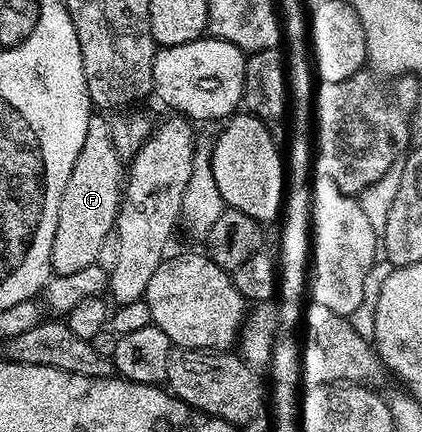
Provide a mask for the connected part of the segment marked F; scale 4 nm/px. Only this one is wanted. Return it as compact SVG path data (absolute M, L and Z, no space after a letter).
M103 116L92 117L88 124L85 142L81 144L81 152L77 152L65 192L61 192L61 204L57 208L57 232L53 236L51 249L52 275L69 276L69 272L81 272L81 268L95 265L101 243L115 228L121 197L121 156L113 148L108 119L99 117Z

